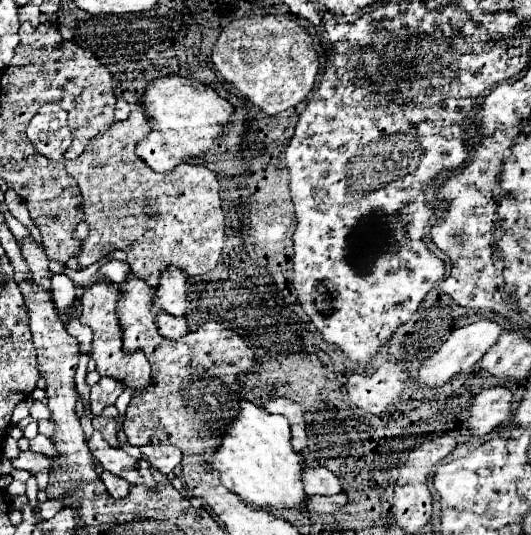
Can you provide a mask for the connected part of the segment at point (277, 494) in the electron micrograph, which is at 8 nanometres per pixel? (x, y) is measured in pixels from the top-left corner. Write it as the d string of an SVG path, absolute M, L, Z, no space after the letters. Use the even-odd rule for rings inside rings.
M240 401L240 413L232 421L218 453L210 459L210 463L220 471L222 483L252 509L268 507L276 513L288 509L302 511L310 499L302 489L302 473L306 471L306 461L302 453L294 451L292 447L288 419L282 415L270 415L250 401Z

